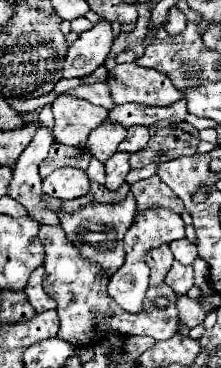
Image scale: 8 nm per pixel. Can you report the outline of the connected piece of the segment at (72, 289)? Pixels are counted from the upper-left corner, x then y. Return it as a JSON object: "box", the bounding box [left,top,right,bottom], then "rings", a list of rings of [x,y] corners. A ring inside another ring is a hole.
{"box":[39,225,179,347],"rings":[[[41,225],[39,229],[41,243],[45,247],[45,279],[43,289],[47,295],[51,295],[57,301],[57,313],[61,319],[59,337],[73,343],[73,347],[85,347],[93,345],[95,341],[101,341],[107,331],[121,333],[125,337],[131,335],[149,335],[153,339],[169,339],[177,333],[179,317],[175,307],[175,293],[165,283],[159,287],[151,287],[151,295],[145,297],[145,309],[137,315],[123,311],[113,303],[113,299],[107,295],[107,281],[109,277],[101,275],[99,267],[83,257],[79,257],[79,251],[73,247],[71,241],[67,241],[61,227],[49,227]],[[157,297],[167,297],[169,305],[165,309],[157,307],[153,301]]]}

